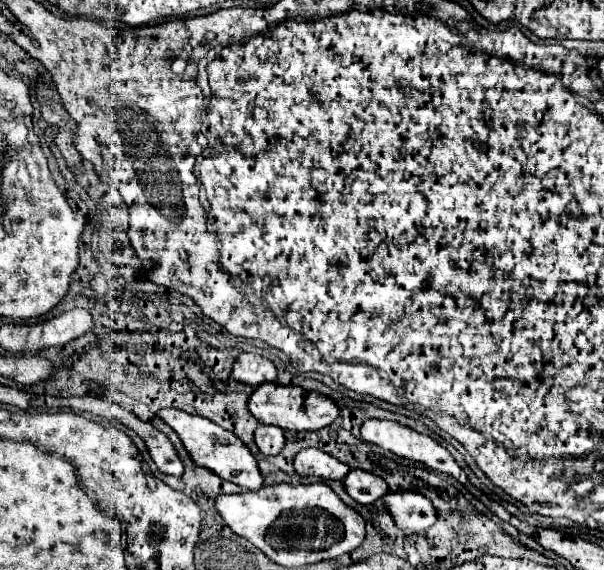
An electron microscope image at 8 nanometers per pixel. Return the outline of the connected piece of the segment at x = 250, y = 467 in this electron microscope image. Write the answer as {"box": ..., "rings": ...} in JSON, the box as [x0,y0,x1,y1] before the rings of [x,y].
{"box":[158,409,264,489],"rings":[[[160,409],[158,417],[178,433],[178,437],[182,439],[186,451],[190,453],[190,457],[196,465],[202,465],[202,467],[214,471],[218,477],[222,477],[230,483],[236,483],[242,489],[260,489],[264,485],[262,473],[258,469],[258,461],[254,459],[250,449],[230,431],[222,429],[220,425],[216,425],[204,417],[190,415],[180,409]]]}

